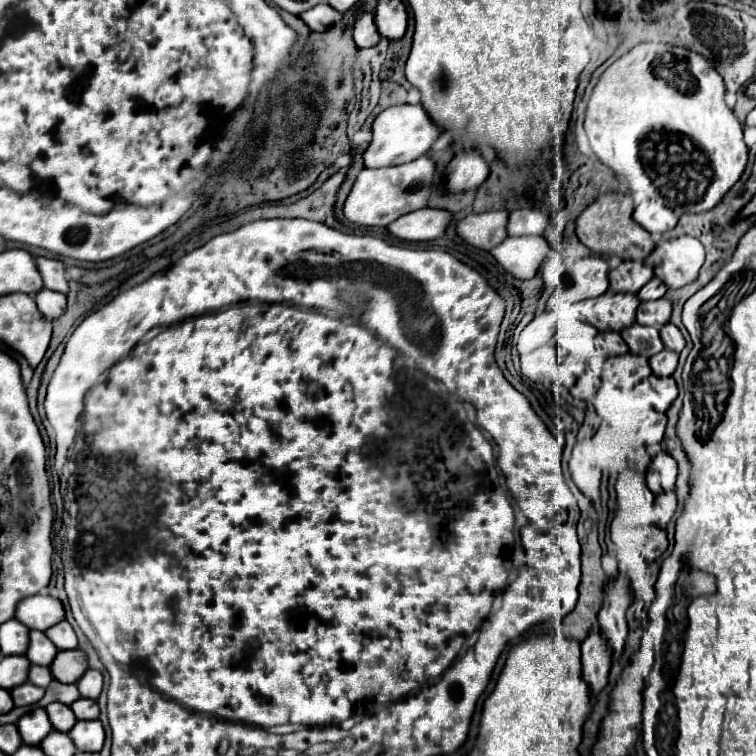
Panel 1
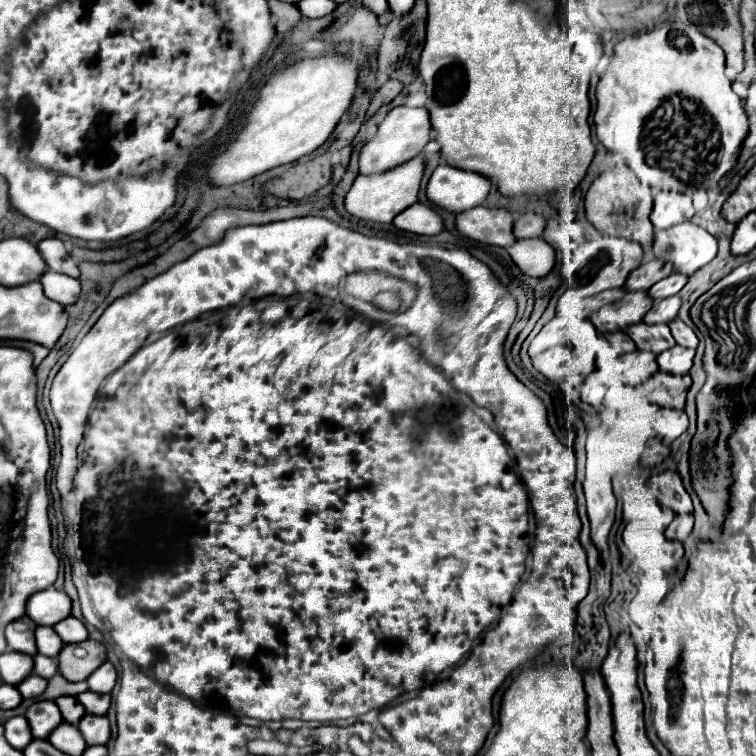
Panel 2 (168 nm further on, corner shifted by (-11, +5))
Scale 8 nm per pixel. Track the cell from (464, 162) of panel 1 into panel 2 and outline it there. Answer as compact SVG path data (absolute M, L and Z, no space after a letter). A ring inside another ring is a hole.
M439 164L429 178L426 194L439 208L459 214L479 206L485 200L489 188L491 182L481 174Z

